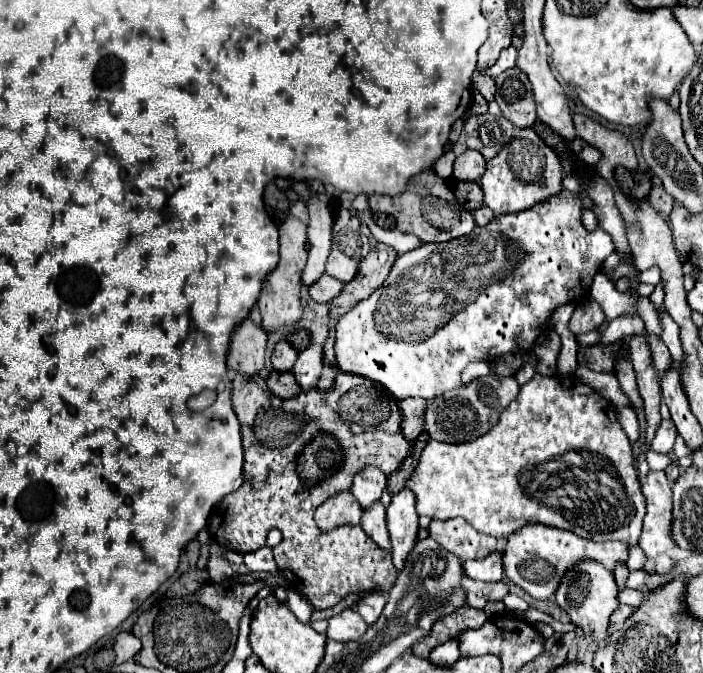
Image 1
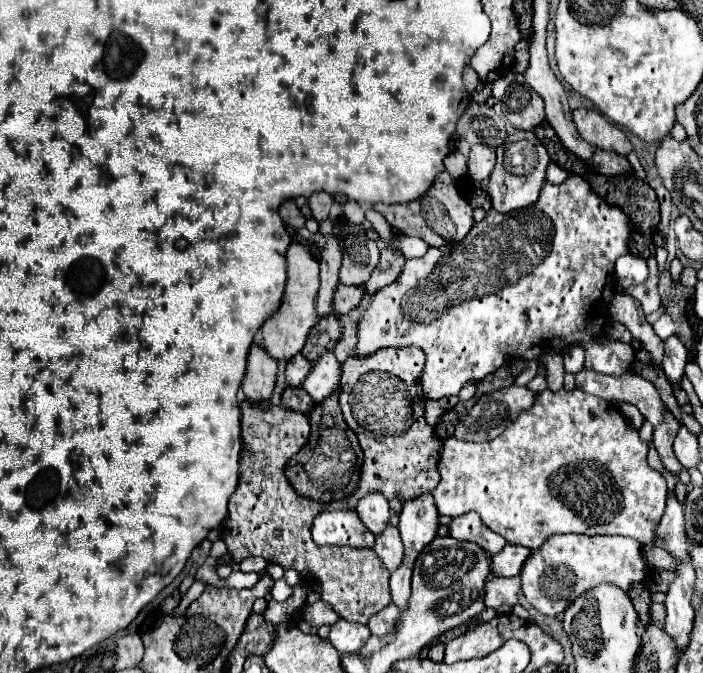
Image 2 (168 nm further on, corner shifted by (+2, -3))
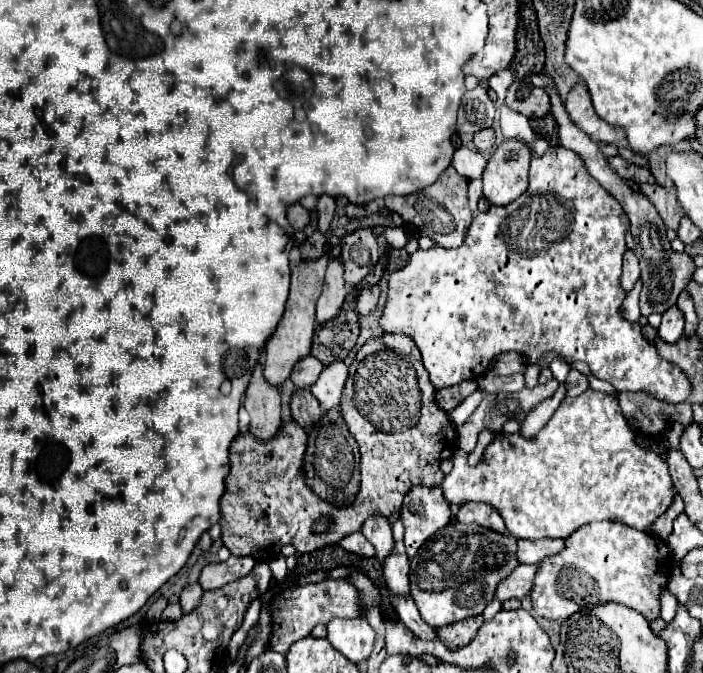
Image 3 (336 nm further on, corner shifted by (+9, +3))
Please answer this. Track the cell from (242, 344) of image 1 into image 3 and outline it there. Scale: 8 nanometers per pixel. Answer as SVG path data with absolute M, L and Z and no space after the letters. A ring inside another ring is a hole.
M261 366L253 370L249 380L245 400L245 410L251 416L249 432L259 440L271 440L281 430L281 396L275 386L263 378Z

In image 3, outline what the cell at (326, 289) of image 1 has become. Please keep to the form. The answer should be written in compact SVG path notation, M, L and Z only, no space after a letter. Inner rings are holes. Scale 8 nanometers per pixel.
M373 286L373 288L363 288L359 298L357 298L357 312L359 314L371 314L375 308L377 308L377 302L379 302L379 286Z

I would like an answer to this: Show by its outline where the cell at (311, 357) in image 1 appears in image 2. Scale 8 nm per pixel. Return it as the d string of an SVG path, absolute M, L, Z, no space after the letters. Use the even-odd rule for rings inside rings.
M324 352L310 370L310 376L306 376L306 382L302 382L302 388L316 400L322 402L326 396L338 390L340 384L340 362L332 352Z

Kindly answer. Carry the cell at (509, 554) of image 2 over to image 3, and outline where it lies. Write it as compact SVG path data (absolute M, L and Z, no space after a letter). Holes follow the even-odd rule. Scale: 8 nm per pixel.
M541 538L541 540L519 540L517 558L521 564L539 564L543 558L555 556L565 548L565 538Z

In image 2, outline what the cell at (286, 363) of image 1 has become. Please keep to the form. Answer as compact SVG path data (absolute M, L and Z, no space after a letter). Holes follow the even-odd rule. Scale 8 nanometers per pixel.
M302 354L292 356L286 364L286 382L290 386L300 386L308 372L310 372L310 362Z

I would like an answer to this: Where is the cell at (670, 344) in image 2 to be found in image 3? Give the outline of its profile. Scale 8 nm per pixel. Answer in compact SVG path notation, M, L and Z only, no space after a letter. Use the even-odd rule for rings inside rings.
M671 306L665 314L663 314L663 322L659 326L659 336L665 342L677 342L679 336L683 334L683 326L685 326L685 316L677 306Z

